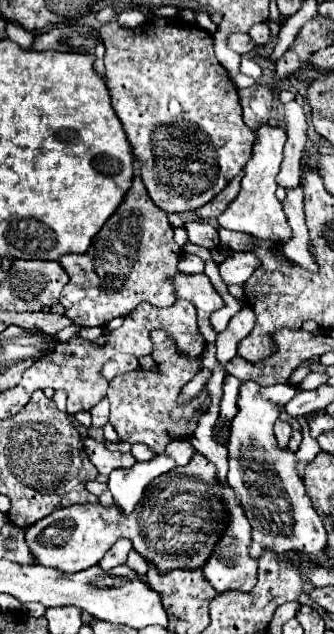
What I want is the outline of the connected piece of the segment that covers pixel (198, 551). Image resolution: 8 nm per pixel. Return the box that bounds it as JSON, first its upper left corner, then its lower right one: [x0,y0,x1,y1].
[25,454,227,572]

